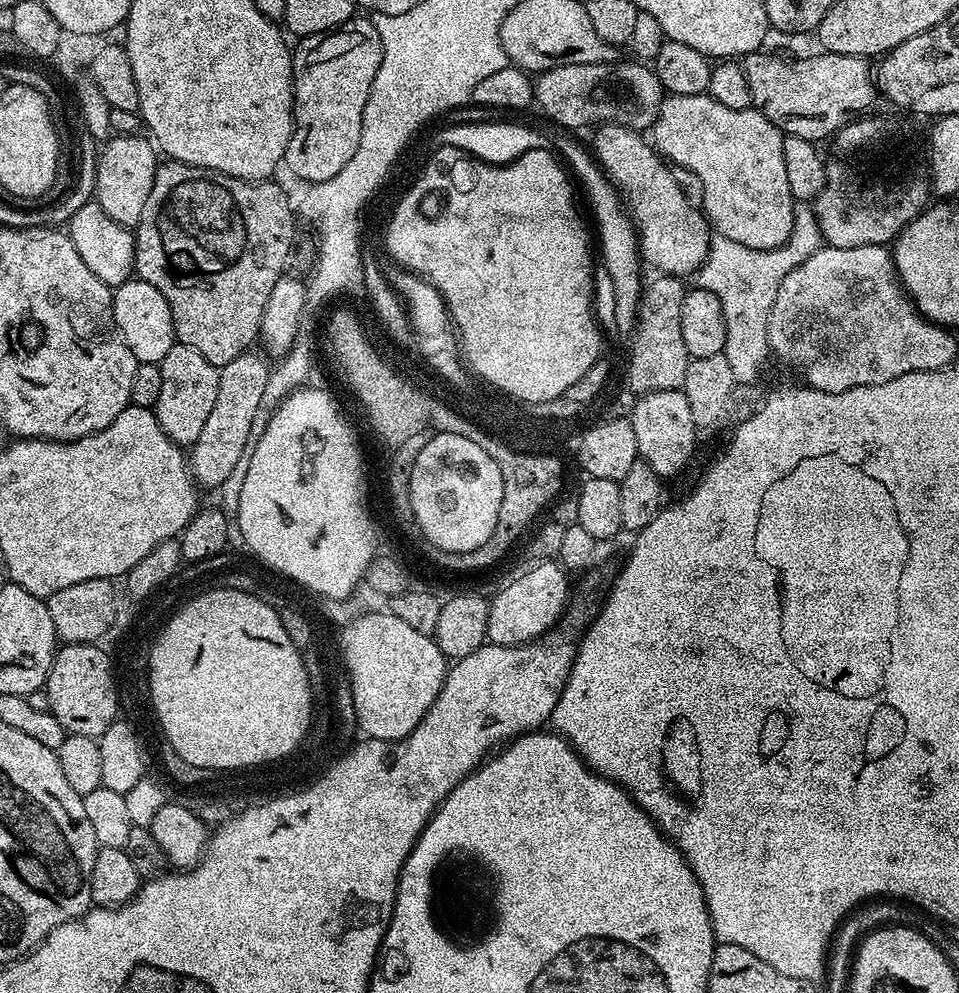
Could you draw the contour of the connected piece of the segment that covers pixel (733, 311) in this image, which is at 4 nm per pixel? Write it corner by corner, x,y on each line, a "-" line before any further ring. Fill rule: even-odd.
797,201
795,206
794,226
791,228
790,238
787,242
774,250
760,251
752,250
748,246
743,246
740,242
733,242
730,238
717,233
713,235
708,246
708,252
696,273
696,282
699,287
710,290
717,294
718,300
722,304
723,317
726,323
726,343
723,346
721,355
729,363
729,369
734,375
734,380
738,386
752,383
765,358
769,357
768,332
770,312
774,306
774,299
778,296
778,288
782,284
782,278
786,278
791,270
796,269
807,258
812,257
821,247
823,247
823,236
820,227
816,224
816,213
813,205
809,201

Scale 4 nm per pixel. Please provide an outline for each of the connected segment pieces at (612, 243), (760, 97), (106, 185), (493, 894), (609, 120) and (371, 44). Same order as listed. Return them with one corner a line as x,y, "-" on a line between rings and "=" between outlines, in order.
568,144
564,148
564,152
568,155
567,163
572,163
571,171
576,171
575,179
581,180
584,183
584,188
588,191
588,200
592,203
592,212
596,215
596,228
600,231
600,252
598,248
598,256
602,259
602,266
606,270
606,273
610,274
611,285
614,286
614,322
616,323
615,331
625,332
625,334
631,333
636,327
636,315
640,309
640,293
642,291
642,285
640,283
640,272
642,267
642,257
640,255
640,246
638,243
638,237
635,227
630,219
629,213
626,211
625,205
622,203
617,191
608,183
607,176
604,175
599,163
591,155
588,156
580,148
575,148
574,145
=
769,50
751,52
743,57
742,67
746,83
750,86
752,107
761,112
785,136
797,136
813,142
821,142
833,135
841,126
863,117
864,112
878,100
873,69
863,56
847,56
837,52
821,51
820,56
808,56
805,60
783,60
=
136,134
111,137
103,145
96,166
95,203
102,206
114,221
131,229
140,222
158,167
155,145
147,137
142,137
=
452,848
452,852
440,856
440,864
436,864
436,872
432,872
432,896
428,896
428,904
432,904
432,924
440,928
440,941
456,951
467,951
485,944
499,927
497,883
493,881
485,859
468,855
463,849
=
647,63
571,64
539,73
534,80
534,100
556,124
584,128
587,124
621,124
643,133
651,129
664,105
666,93
=
356,14
341,28
303,37
292,53
292,137
286,146
284,164
298,179
305,180
305,185
334,178
334,174
354,158
354,150
358,150
366,98
370,98
370,86
378,74
378,66
382,66
382,38
378,38
375,23
367,18
367,15

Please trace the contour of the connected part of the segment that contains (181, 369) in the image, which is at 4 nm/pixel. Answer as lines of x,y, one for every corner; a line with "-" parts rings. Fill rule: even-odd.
179,342
173,344
170,354
159,363
162,370
162,391
158,394
155,406
156,417
162,430
175,444
191,446
202,434
202,426
214,410
214,402
218,398
218,382
220,369
215,364
206,362
194,346
186,346

